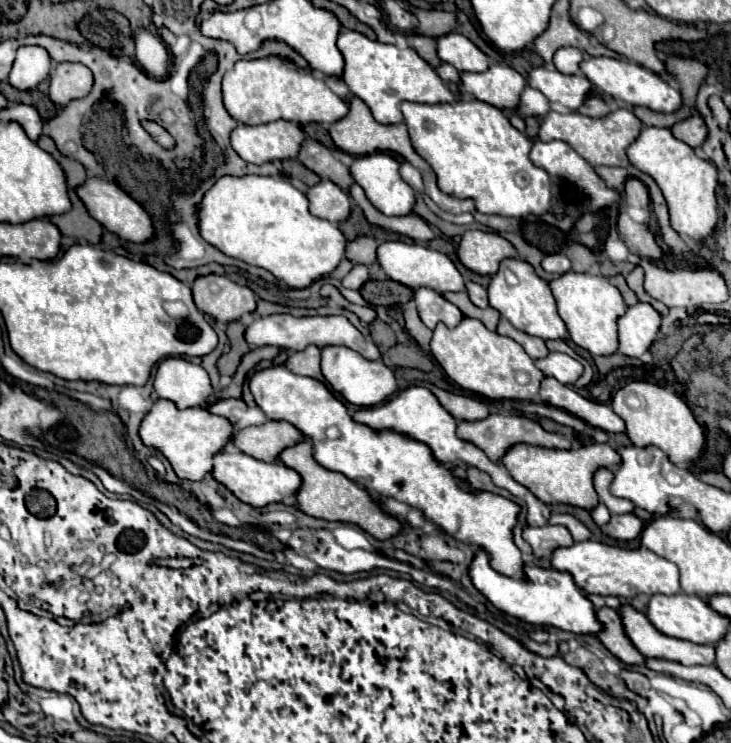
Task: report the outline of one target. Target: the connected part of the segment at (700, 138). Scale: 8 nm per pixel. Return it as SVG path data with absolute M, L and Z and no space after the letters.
M693 112L689 118L673 124L671 132L673 132L675 138L683 140L683 142L689 144L691 148L701 146L701 144L705 142L705 138L707 138L707 126L705 126L703 118L701 118L697 112Z

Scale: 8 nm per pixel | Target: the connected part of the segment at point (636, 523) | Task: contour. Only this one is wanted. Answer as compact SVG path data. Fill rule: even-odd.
M613 514L611 522L601 526L603 534L615 538L615 540L633 540L641 534L643 530L643 522L635 516L635 514Z

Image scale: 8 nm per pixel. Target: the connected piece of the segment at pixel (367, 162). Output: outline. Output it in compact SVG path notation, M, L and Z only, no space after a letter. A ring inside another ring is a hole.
M369 154L369 156L357 156L349 168L353 180L365 190L369 202L387 216L407 216L413 210L415 204L415 192L413 188L401 180L399 176L399 162L391 158L389 154Z

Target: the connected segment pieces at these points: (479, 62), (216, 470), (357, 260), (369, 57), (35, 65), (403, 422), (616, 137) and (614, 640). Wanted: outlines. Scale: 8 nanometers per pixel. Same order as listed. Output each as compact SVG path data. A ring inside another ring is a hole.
M459 32L439 38L437 52L443 62L453 64L461 72L483 72L489 68L489 58Z
M231 448L219 452L213 458L213 478L221 484L225 484L241 502L255 506L255 508L263 508L267 504L273 502L283 502L285 498L291 498L299 492L301 488L301 476L287 468L285 464L277 464L277 462L261 462L257 458L251 458L247 454L243 454L239 448Z
M359 236L353 242L347 244L347 258L353 264L365 264L365 266L373 266L377 260L377 242L369 236Z
M343 28L337 40L337 46L345 58L343 82L349 86L351 94L365 100L373 118L381 124L397 124L403 122L401 102L419 102L419 104L443 104L455 102L455 94L447 84L437 76L433 66L429 66L413 48L399 50L393 44L381 44L377 40L369 40L367 36Z
M21 46L9 72L9 84L17 90L33 90L51 72L51 56L41 46Z
M411 386L407 388L405 392L401 392L397 398L393 398L391 402L385 402L385 404L379 404L379 406L373 406L373 408L361 408L353 414L353 420L355 422L361 422L361 424L367 424L367 426L373 426L377 430L383 430L383 428L393 428L395 432L401 432L409 438L415 438L419 442L425 442L435 458L441 462L441 464L453 464L453 462L465 462L469 466L475 466L483 472L487 472L493 480L495 486L499 488L505 488L509 490L513 496L517 496L519 500L523 500L529 508L529 526L545 526L549 516L551 516L551 508L541 502L533 492L529 492L529 488L525 488L523 484L515 482L511 478L511 474L507 472L507 468L501 464L501 462L493 462L485 456L483 450L479 450L477 446L473 446L471 442L465 442L465 440L459 440L455 436L455 418L449 416L449 412L445 408L441 408L439 400L423 386Z
M615 110L611 114L607 114L605 118L589 118L583 114L557 114L557 112L549 112L537 132L537 138L543 142L551 142L551 140L561 140L567 142L581 158L585 158L591 166L625 166L629 164L627 160L627 146L639 136L643 124L641 120L637 120L637 116L631 110Z
M601 608L601 610L597 610L597 618L603 624L603 632L599 632L597 638L603 642L603 646L611 654L615 654L621 662L631 664L631 666L633 664L645 664L645 656L629 640L617 610Z

